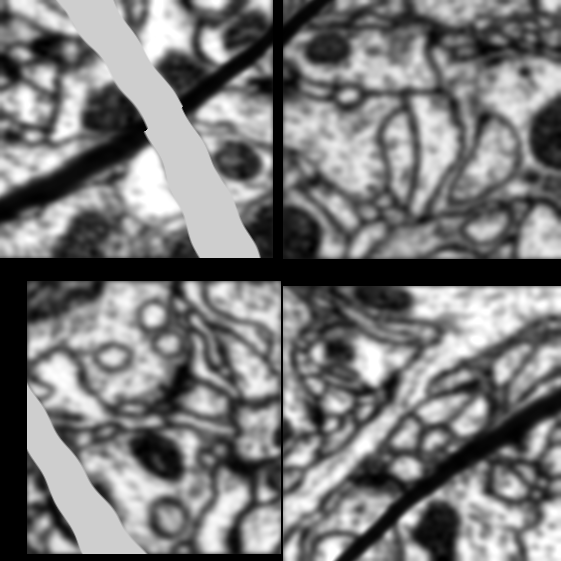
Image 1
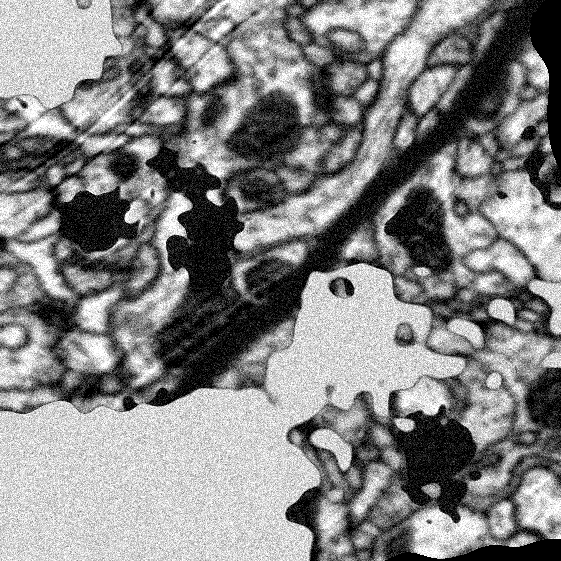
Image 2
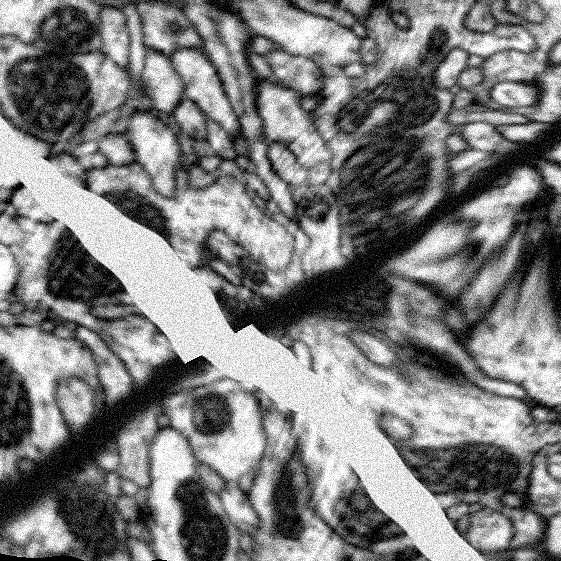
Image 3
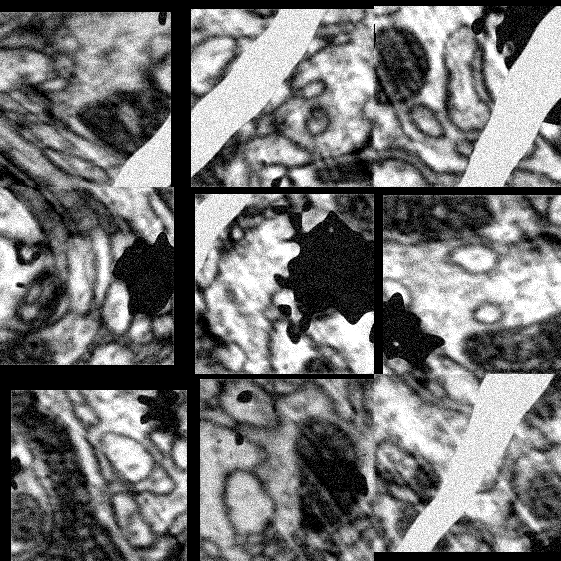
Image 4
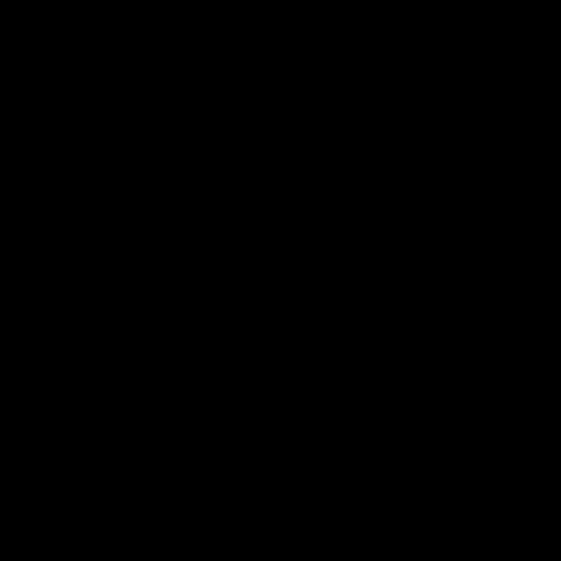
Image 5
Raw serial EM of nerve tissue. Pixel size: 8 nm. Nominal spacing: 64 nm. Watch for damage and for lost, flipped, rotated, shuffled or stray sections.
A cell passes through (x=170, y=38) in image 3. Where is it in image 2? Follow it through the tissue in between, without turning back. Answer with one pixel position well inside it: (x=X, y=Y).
(x=454, y=50)

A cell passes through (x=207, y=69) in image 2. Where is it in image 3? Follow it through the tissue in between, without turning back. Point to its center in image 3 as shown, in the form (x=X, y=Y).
(x=446, y=76)

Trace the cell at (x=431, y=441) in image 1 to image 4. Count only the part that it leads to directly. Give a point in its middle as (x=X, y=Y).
(x=141, y=330)

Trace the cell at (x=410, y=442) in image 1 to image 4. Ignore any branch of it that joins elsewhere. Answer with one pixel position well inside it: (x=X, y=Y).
(x=165, y=328)

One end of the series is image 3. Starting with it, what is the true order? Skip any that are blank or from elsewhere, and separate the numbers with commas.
3, 4, 2, 1

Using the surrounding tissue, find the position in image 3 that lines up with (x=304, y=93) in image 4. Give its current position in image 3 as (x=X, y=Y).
(x=491, y=78)

